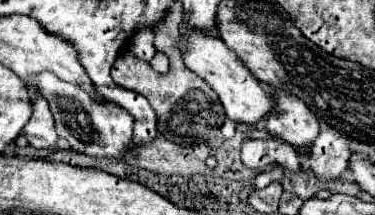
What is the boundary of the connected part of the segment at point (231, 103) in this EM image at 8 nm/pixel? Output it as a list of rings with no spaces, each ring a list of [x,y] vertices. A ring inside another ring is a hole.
[[[190,28],[188,36],[180,38],[180,50],[186,66],[194,70],[220,98],[226,116],[234,122],[256,126],[260,124],[274,108],[274,94],[268,88],[260,86],[260,80],[246,68],[246,64],[232,52],[222,40],[216,40],[214,36],[208,36],[204,32],[196,32]]]

